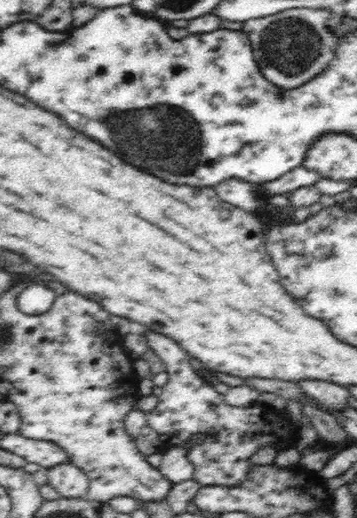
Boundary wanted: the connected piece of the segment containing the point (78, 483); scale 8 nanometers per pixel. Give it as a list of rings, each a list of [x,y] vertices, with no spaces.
[[[66,461],[46,469],[48,484],[65,499],[87,499],[89,479],[85,472]]]

